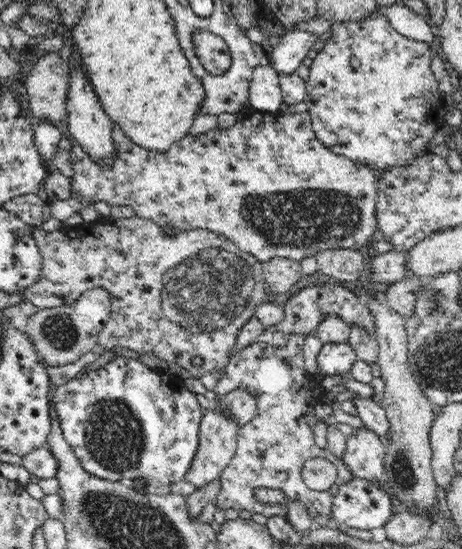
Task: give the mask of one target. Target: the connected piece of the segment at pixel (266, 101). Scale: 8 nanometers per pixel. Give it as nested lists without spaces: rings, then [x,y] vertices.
[[[260,65],[250,81],[249,108],[259,112],[279,112],[282,103],[279,73],[273,66]]]

